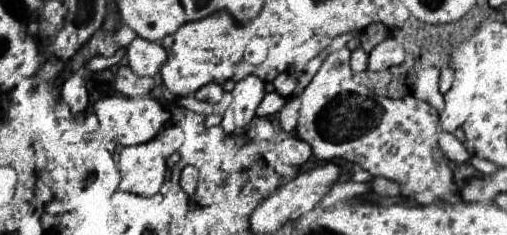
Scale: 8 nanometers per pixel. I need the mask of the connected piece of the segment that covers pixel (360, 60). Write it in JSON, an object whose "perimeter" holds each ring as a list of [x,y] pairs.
{"perimeter":[[[354,49],[352,51],[352,61],[350,67],[354,73],[360,73],[364,69],[368,69],[368,53],[364,49]]]}

